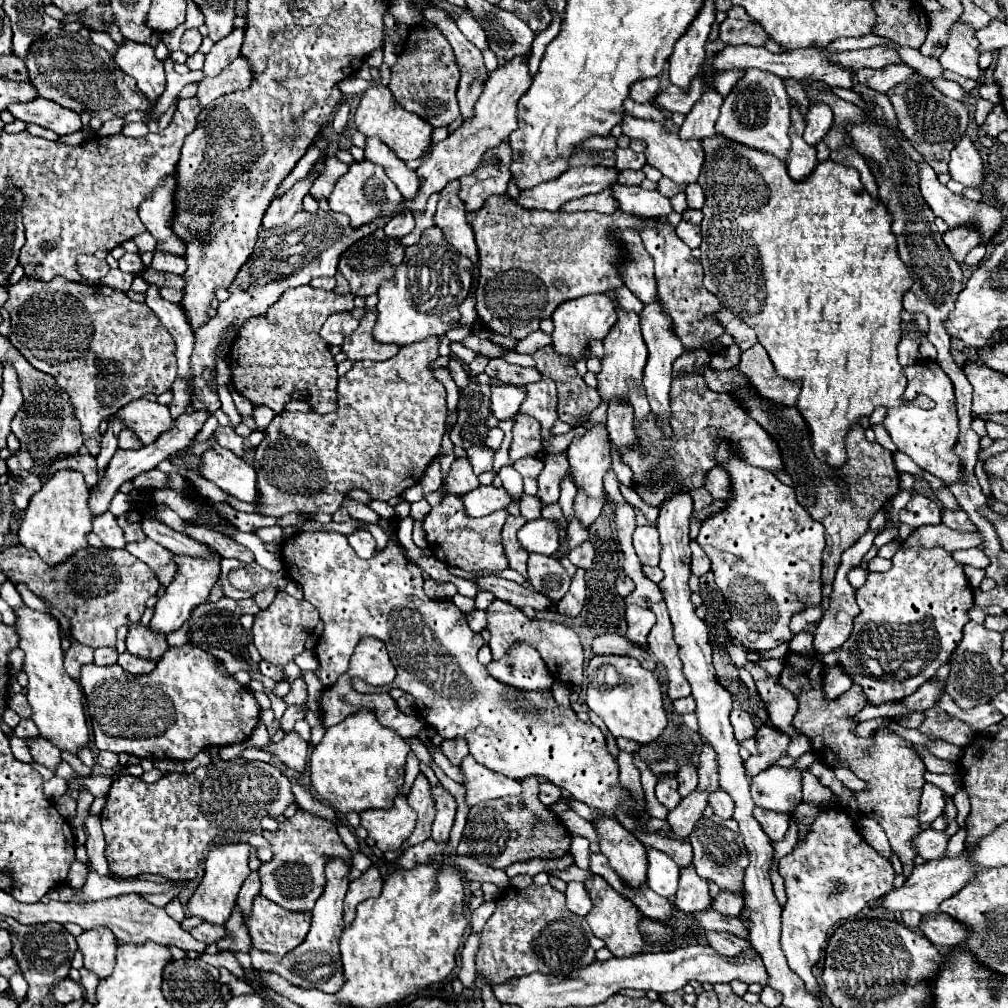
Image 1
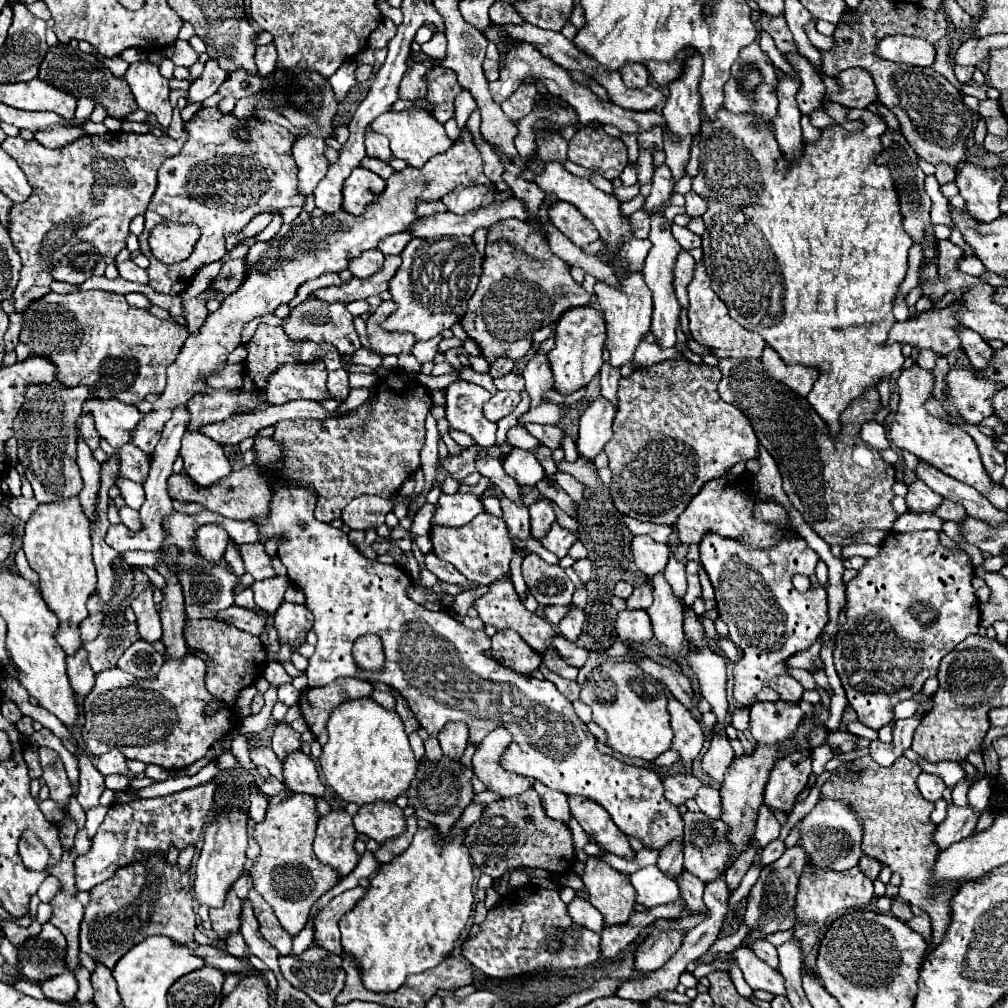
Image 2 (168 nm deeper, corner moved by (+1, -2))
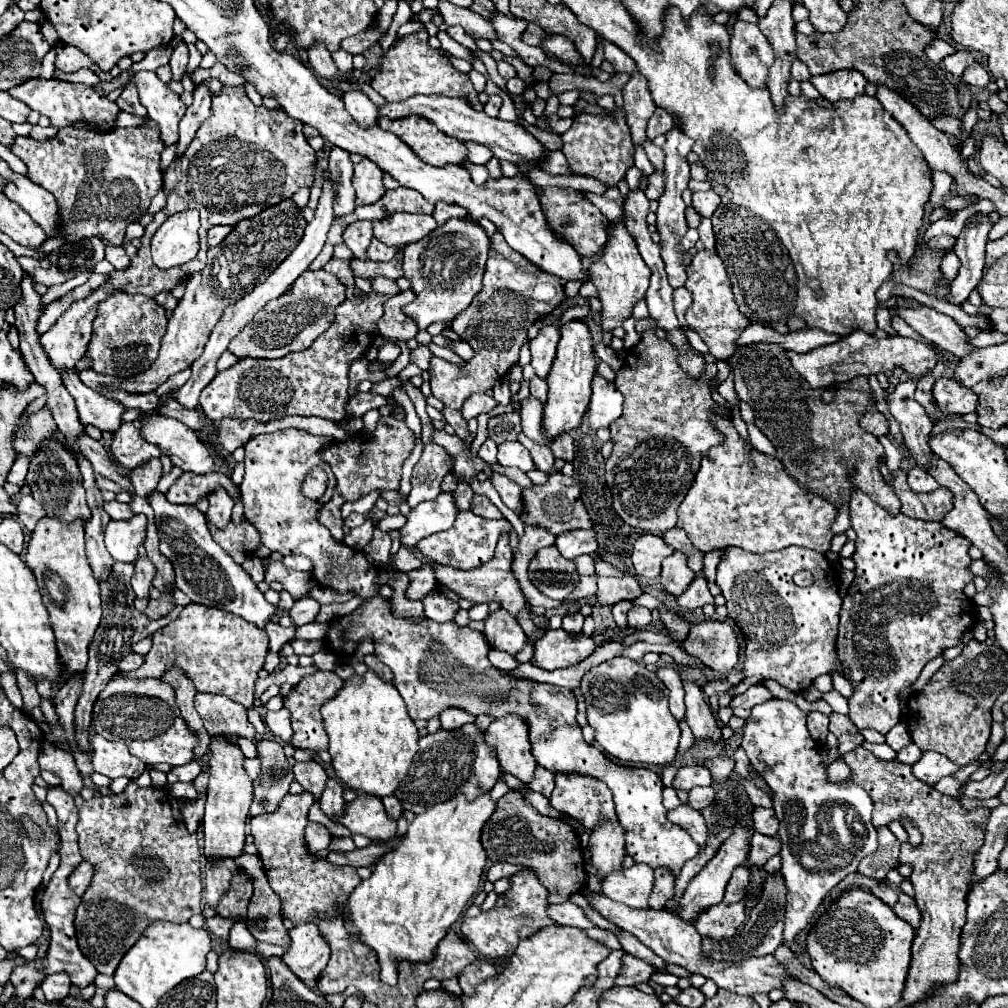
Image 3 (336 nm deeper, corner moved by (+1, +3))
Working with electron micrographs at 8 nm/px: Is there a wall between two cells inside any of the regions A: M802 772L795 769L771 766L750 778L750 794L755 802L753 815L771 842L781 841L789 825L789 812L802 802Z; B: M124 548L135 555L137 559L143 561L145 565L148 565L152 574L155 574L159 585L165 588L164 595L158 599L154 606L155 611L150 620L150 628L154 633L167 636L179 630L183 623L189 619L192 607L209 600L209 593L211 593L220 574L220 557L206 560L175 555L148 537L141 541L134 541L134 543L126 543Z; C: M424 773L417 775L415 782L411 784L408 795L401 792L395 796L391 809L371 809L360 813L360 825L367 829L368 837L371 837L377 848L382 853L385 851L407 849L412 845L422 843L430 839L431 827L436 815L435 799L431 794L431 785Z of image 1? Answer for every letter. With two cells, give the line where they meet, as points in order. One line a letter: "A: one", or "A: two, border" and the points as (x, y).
A: two, border (756, 806), (772, 810), (788, 813)
B: two, border (175, 555), (173, 559), (177, 565), (177, 571), (173, 581), (165, 588)
C: two, border (406, 795), (407, 802), (416, 813), (417, 818), (410, 835), (402, 843), (402, 848)

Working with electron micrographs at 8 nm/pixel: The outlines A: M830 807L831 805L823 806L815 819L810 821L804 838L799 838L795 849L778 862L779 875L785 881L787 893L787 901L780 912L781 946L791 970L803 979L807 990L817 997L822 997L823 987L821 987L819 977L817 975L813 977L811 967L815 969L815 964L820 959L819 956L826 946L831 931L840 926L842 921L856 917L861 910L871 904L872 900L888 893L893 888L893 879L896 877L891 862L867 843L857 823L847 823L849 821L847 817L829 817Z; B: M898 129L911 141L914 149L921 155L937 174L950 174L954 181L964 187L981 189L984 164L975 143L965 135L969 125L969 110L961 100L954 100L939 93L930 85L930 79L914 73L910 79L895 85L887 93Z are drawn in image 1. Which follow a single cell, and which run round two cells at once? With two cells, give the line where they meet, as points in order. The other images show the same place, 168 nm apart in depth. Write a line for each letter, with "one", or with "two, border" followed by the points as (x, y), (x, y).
A: one
B: two, border (965, 135), (951, 148), (947, 163), (948, 173)

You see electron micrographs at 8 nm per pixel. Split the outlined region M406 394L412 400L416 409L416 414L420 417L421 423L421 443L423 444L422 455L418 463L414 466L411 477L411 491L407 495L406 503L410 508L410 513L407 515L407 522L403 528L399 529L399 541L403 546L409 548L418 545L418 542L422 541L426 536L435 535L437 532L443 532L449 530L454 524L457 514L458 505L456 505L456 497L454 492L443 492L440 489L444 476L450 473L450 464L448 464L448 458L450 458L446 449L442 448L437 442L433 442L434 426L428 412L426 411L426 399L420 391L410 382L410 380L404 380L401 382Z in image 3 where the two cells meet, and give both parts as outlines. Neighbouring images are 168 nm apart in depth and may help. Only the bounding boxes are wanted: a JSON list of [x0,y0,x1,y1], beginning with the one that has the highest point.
[[401,379,451,508],[399,492,458,548]]

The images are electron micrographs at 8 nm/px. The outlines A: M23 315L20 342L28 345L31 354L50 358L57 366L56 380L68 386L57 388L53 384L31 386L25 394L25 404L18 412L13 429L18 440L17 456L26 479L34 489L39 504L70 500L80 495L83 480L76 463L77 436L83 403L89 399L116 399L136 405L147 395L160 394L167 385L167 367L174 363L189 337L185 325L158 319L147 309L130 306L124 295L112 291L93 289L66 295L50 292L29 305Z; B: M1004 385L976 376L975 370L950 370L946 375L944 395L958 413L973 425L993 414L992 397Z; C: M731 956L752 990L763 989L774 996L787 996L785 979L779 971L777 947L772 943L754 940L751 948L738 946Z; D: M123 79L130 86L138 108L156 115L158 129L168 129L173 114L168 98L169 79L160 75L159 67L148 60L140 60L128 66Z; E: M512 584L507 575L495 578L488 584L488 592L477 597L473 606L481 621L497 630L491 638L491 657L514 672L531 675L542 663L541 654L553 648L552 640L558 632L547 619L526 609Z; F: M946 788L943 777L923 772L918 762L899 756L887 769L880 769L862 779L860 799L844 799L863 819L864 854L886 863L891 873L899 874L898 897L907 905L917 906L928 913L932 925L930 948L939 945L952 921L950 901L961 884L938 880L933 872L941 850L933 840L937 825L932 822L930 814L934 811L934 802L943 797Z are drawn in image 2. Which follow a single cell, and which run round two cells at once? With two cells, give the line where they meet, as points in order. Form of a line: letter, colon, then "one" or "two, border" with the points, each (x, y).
A: two, border (68, 386), (88, 385), (97, 397)
B: one
C: two, border (751, 947), (758, 957), (778, 970)
D: one
E: two, border (497, 630), (511, 628), (540, 654)
F: two, border (923, 772), (917, 775), (916, 785), (919, 792), (933, 802)

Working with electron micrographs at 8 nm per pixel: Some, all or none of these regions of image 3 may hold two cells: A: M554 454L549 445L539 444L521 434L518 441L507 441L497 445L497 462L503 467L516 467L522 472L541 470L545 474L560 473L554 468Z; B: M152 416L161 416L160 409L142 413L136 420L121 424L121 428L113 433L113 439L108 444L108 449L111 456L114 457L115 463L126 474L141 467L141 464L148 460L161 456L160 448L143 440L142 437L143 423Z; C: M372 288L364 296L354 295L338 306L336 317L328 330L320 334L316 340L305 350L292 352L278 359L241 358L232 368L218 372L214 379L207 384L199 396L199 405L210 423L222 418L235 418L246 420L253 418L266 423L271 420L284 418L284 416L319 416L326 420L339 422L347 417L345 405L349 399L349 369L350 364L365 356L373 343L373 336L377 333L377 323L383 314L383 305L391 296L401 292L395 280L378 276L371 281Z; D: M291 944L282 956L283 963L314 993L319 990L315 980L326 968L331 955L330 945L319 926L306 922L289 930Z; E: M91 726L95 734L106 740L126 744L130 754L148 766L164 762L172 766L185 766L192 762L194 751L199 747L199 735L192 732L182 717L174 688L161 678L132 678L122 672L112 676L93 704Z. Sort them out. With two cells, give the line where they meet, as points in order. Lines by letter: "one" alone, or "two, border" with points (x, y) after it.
A: two, border (518, 441), (527, 449), (536, 468)
B: one
C: one
D: one
E: one

